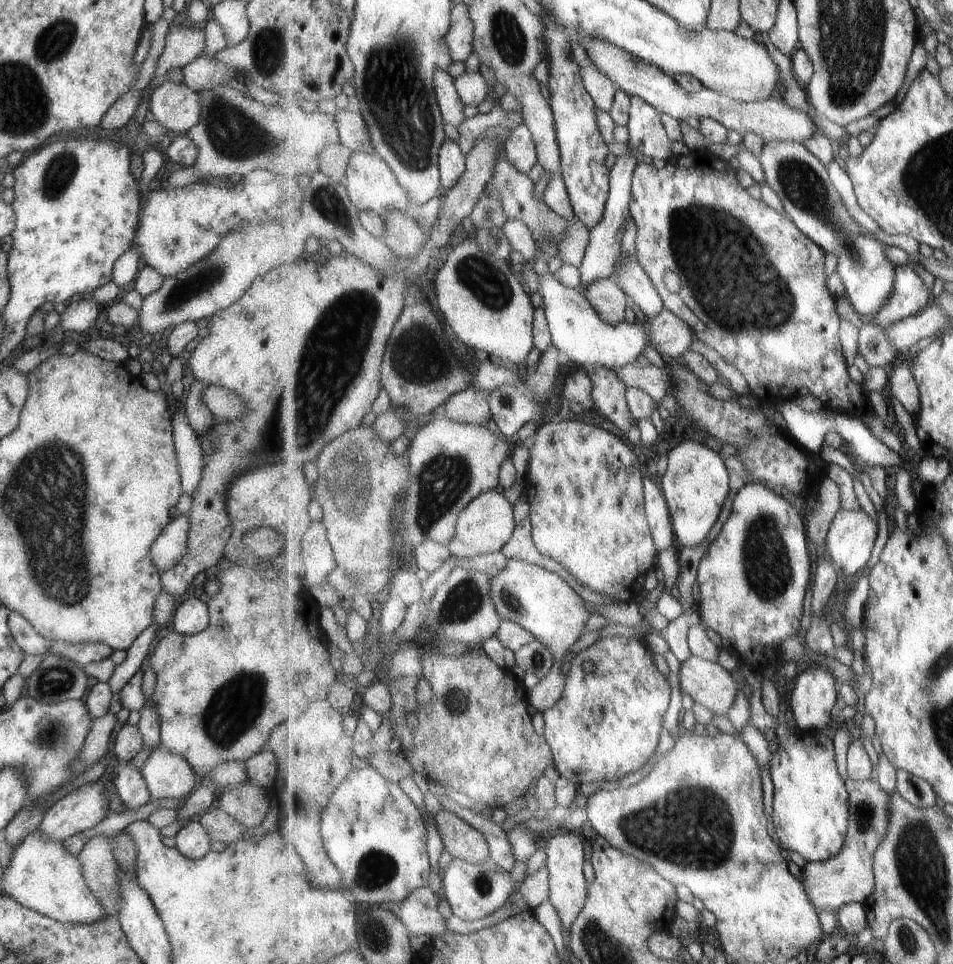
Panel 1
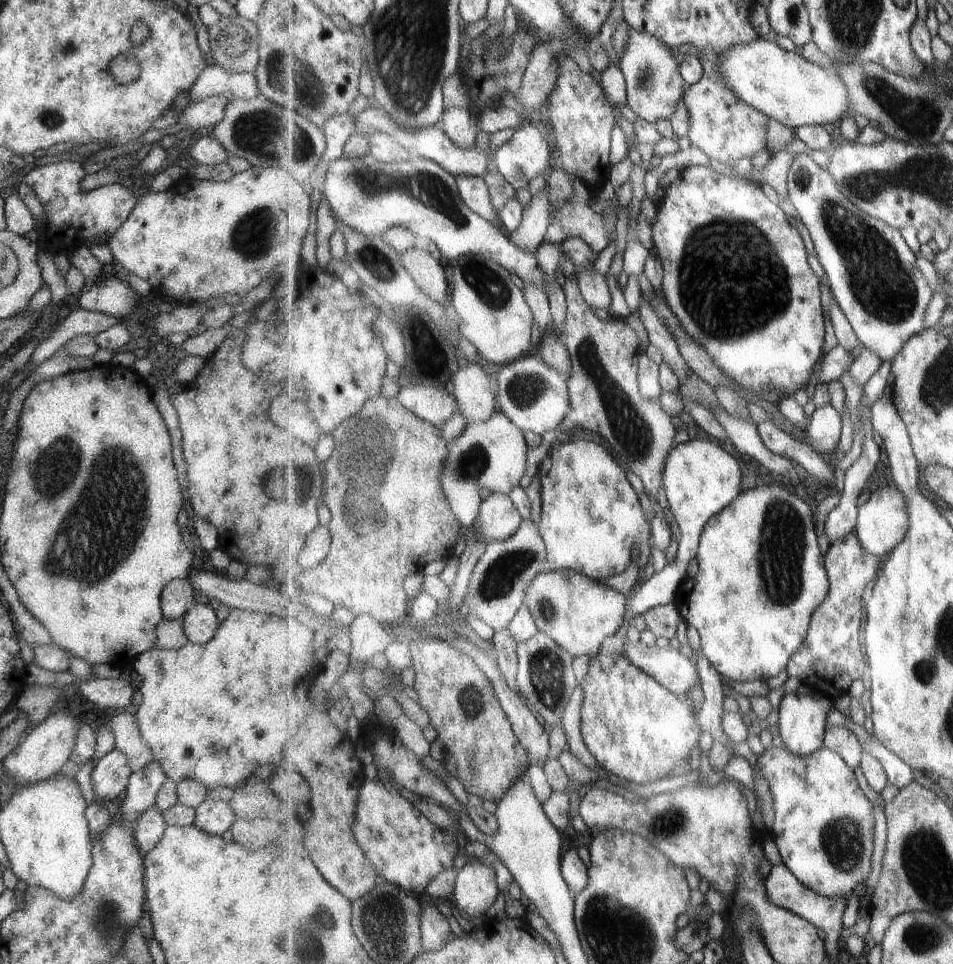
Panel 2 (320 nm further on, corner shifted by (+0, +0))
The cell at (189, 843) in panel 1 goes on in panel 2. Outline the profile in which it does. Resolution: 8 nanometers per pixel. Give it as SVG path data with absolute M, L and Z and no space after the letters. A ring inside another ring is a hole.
M207 796L199 806L194 808L194 819L192 823L207 834L220 835L222 832L225 832L233 822L235 822L235 819L237 818L227 801L221 801L220 799L213 800Z

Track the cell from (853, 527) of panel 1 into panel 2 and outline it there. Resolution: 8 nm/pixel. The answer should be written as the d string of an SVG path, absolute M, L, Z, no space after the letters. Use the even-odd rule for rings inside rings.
M894 485L881 487L872 493L869 502L859 509L855 532L862 545L875 556L886 559L891 551L906 539L910 530L910 510L903 493Z

